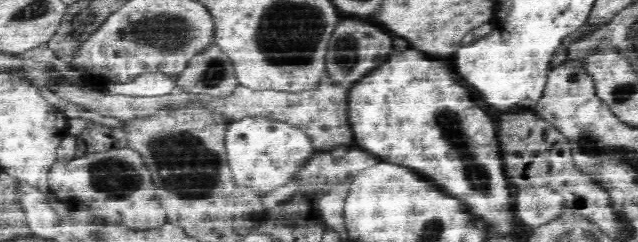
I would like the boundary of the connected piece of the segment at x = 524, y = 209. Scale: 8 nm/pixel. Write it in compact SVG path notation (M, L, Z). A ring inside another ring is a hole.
M530 187L530 189L520 189L518 191L518 213L520 219L528 225L542 225L554 215L558 216L558 211L565 207L562 205L562 197L556 191L550 191L546 187Z

